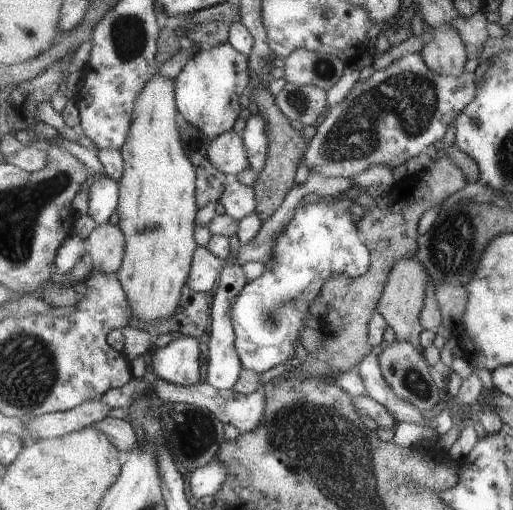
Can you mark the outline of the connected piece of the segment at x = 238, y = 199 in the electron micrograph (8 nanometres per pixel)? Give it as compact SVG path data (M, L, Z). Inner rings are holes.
M233 179L226 187L220 202L230 216L241 221L257 211L257 190L254 185L248 186L244 182Z

